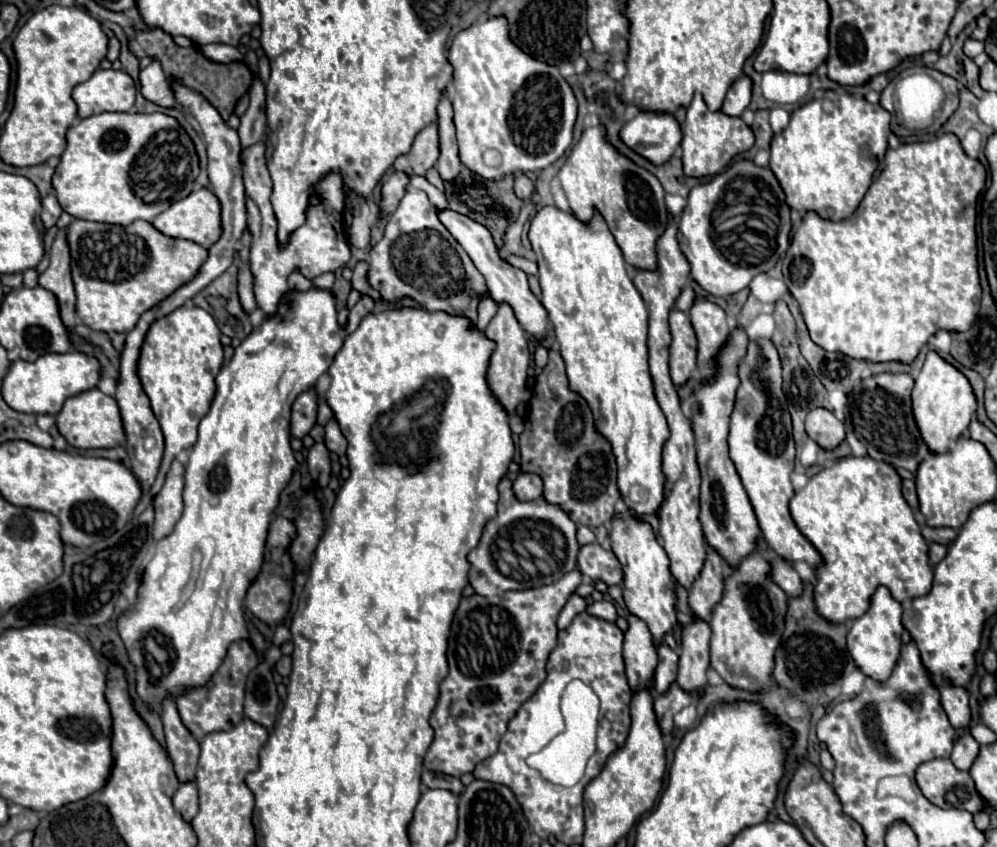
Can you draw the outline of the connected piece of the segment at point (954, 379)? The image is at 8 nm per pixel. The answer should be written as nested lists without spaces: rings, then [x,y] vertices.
[[[932,348],[927,352],[925,364],[915,380],[911,398],[913,398],[915,422],[919,424],[919,432],[923,432],[923,440],[927,440],[927,446],[933,452],[943,454],[943,452],[951,452],[951,448],[955,448],[957,438],[967,430],[977,410],[977,400],[965,374],[959,372],[953,364],[949,364],[939,355],[943,357],[947,354],[937,348]]]

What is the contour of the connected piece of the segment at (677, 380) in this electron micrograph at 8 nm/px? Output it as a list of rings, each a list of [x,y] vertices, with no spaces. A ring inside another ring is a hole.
[[[681,310],[669,312],[669,328],[671,328],[671,346],[669,346],[669,368],[671,380],[675,386],[685,384],[695,366],[697,366],[697,338],[691,326],[691,320]]]

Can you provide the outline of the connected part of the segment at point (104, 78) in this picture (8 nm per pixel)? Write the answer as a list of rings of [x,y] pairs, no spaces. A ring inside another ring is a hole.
[[[97,70],[73,90],[79,116],[89,118],[101,112],[129,112],[135,104],[135,82],[123,70]]]

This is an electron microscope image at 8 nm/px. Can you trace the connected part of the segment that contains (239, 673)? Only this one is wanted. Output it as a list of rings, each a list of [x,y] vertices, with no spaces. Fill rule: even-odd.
[[[237,640],[229,646],[225,662],[219,666],[219,670],[213,674],[207,686],[191,690],[183,696],[177,698],[177,710],[183,720],[183,724],[191,730],[191,734],[201,740],[207,732],[217,732],[217,730],[227,730],[239,724],[243,718],[243,698],[245,698],[245,680],[247,672],[255,668],[259,662],[253,646],[247,640]]]

